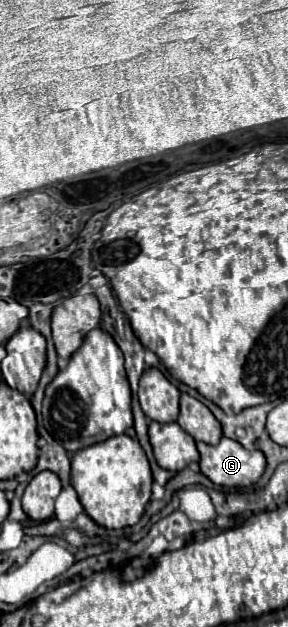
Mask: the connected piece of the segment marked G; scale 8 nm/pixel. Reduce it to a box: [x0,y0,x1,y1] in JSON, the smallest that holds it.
[198,436,266,488]

